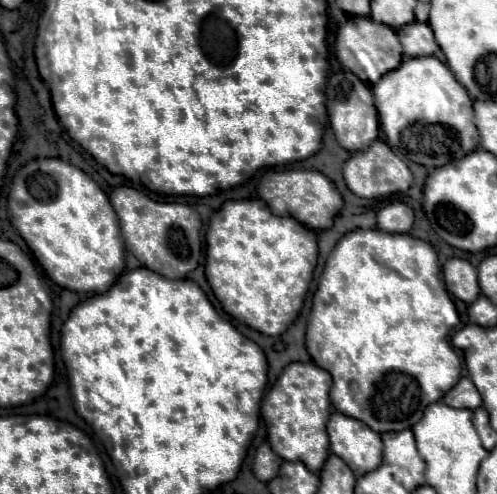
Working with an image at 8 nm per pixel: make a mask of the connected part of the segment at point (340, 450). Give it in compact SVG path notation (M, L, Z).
M333 413L327 423L327 433L331 441L331 451L347 461L357 477L381 465L381 435L363 425L361 421L355 421L353 417L347 417L343 413Z

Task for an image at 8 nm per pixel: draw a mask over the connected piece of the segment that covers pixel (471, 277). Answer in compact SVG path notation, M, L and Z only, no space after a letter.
M449 259L443 267L443 279L447 291L465 303L473 303L479 297L479 283L475 267L465 259Z

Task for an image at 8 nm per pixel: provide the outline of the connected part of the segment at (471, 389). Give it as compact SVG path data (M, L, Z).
M463 377L453 389L451 393L447 393L443 397L443 401L451 407L457 407L457 409L477 409L481 407L481 395L477 391L477 387L473 385L473 381L469 377Z

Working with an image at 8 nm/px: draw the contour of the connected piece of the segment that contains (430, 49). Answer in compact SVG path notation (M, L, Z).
M415 21L411 25L403 25L403 29L397 29L397 35L403 45L403 51L409 57L425 57L439 53L439 45L427 23Z

